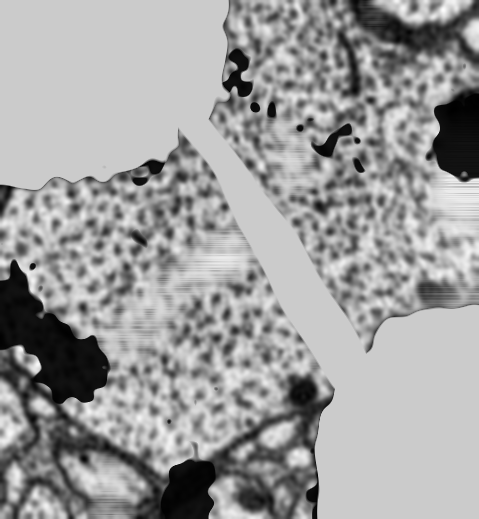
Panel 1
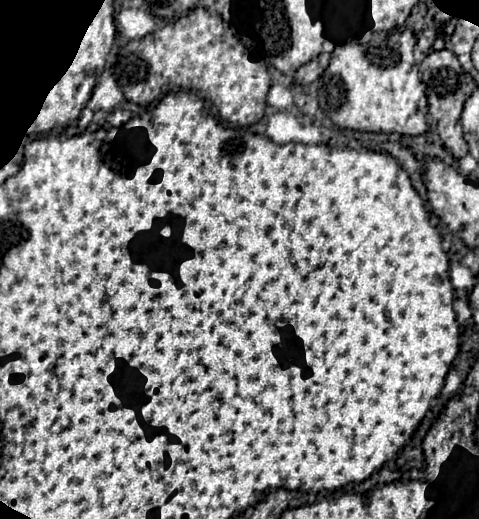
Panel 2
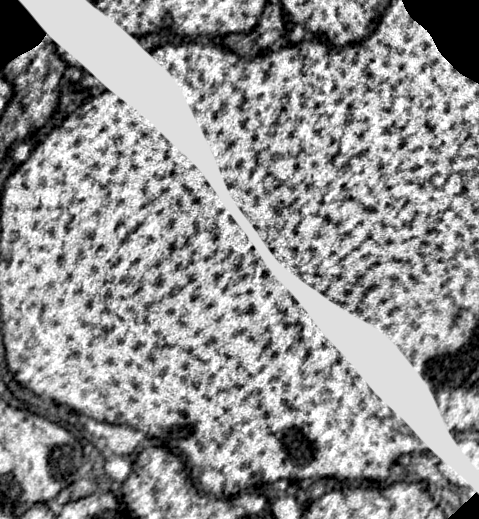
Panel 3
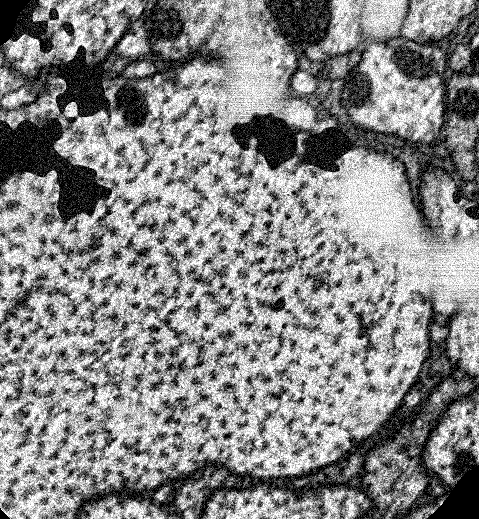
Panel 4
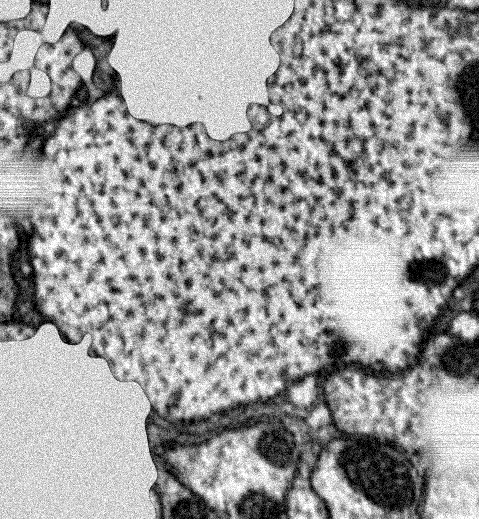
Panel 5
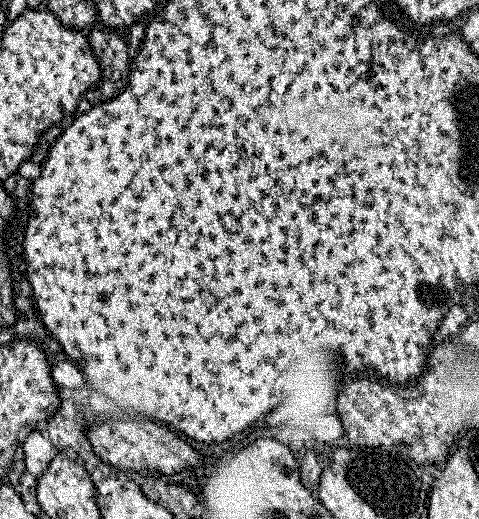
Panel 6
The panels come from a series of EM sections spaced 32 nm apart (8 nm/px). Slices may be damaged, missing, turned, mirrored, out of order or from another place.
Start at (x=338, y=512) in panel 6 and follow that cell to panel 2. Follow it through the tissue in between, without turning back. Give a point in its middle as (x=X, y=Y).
(x=276, y=12)

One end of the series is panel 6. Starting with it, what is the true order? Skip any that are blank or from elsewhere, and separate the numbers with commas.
6, 1, 4, 2, 3, 5

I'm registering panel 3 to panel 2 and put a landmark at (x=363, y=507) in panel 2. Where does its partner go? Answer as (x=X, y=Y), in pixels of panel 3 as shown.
(x=170, y=17)

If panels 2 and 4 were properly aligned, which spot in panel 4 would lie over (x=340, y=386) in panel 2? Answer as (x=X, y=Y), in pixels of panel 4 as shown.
(x=299, y=379)

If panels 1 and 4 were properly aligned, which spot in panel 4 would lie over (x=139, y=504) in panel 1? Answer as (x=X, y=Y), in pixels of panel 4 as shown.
(x=440, y=164)

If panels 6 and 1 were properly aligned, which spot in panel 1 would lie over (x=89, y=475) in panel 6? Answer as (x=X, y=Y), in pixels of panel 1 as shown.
(x=65, y=504)

